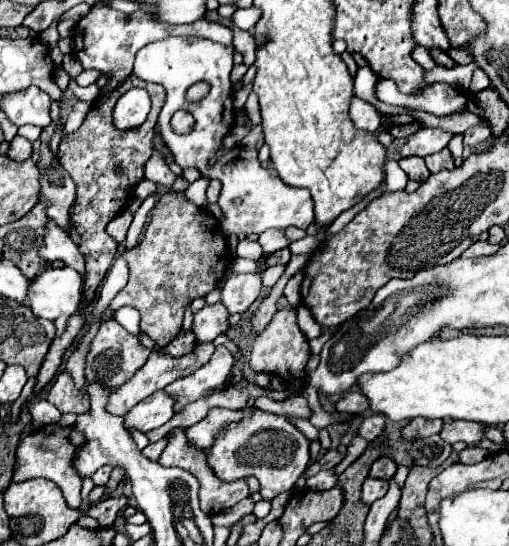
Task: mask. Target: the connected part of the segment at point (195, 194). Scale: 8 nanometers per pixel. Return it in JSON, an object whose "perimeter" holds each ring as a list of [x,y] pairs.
{"perimeter":[[[198,179],[198,181],[194,181],[186,191],[184,191],[184,195],[186,195],[186,199],[188,201],[192,201],[192,203],[196,203],[196,205],[200,205],[200,207],[208,207],[208,201],[206,201],[206,197],[204,197],[204,191],[206,191],[206,187],[208,187],[208,179]]]}

